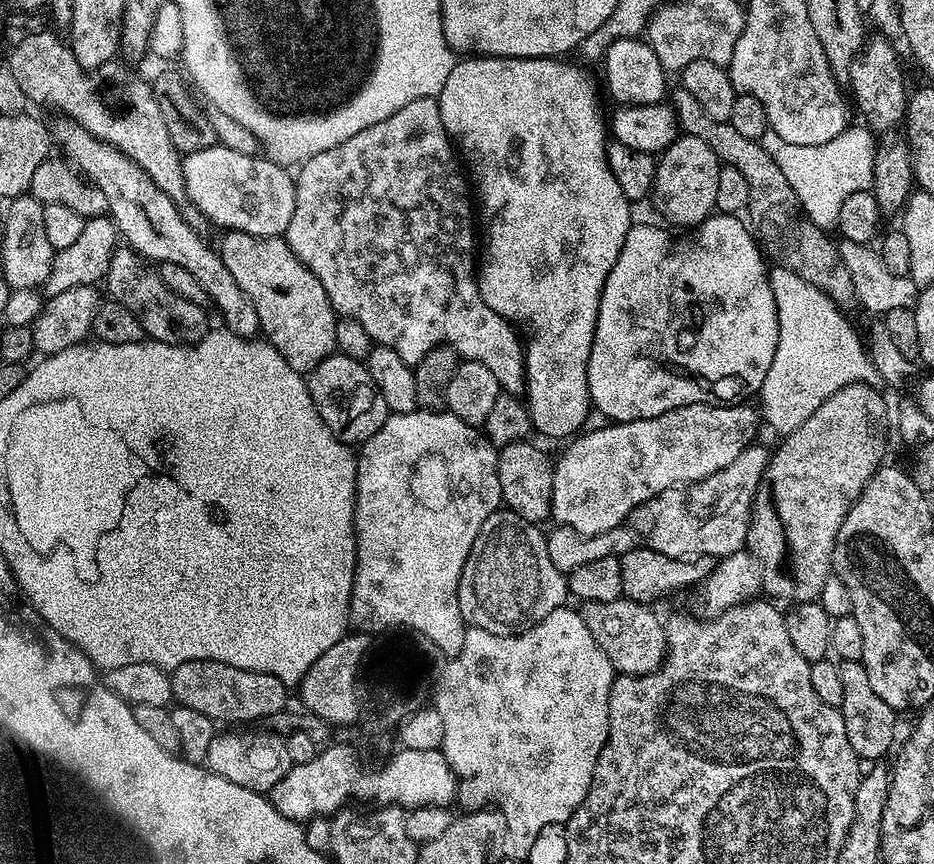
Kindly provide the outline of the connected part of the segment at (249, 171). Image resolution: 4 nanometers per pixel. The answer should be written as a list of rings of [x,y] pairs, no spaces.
[[[221,146],[187,153],[182,165],[188,200],[209,225],[217,224],[229,232],[283,237],[294,215],[296,193],[293,173],[285,165],[260,154],[242,154]]]

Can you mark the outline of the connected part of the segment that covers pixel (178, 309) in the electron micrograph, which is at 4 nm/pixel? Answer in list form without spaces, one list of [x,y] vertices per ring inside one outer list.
[[[127,246],[117,247],[110,258],[107,284],[107,295],[138,318],[147,339],[167,344],[197,344],[210,330],[208,316],[203,312],[205,309],[186,298],[178,298],[174,290],[166,290],[159,271]]]

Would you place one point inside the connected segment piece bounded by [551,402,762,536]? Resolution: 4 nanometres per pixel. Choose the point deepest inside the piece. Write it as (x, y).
(597, 483)

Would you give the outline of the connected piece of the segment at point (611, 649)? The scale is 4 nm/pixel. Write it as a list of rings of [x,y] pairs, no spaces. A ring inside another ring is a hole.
[[[621,598],[614,602],[583,602],[578,611],[582,622],[586,622],[586,630],[594,634],[594,642],[602,646],[602,654],[610,658],[613,669],[619,675],[645,676],[660,668],[668,652],[664,633],[666,624],[652,613],[649,605]]]

